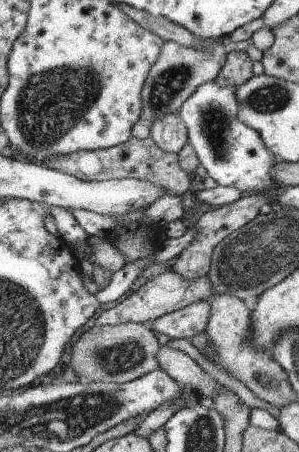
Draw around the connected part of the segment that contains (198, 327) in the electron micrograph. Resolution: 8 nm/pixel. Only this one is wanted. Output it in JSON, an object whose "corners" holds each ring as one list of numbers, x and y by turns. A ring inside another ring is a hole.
{"corners":[[199,300,172,313,167,313,151,322,154,332,161,332,169,338,193,338,207,328,211,316,208,300]]}

